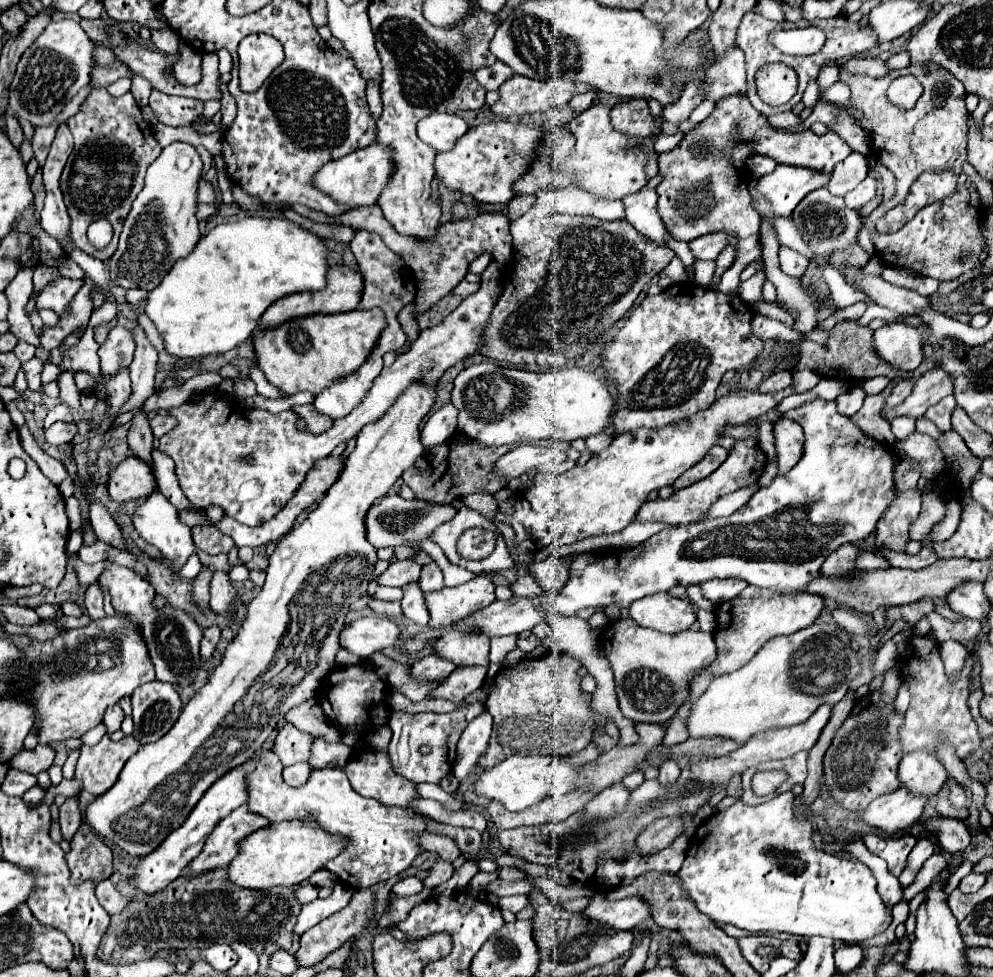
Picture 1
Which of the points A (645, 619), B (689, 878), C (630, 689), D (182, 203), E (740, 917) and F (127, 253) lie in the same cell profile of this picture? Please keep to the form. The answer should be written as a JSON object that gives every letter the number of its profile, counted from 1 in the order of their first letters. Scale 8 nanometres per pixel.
{"A":1,"B":2,"C":3,"D":4,"E":2,"F":4}

